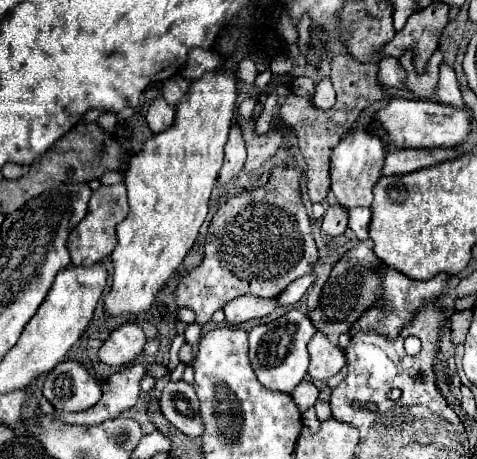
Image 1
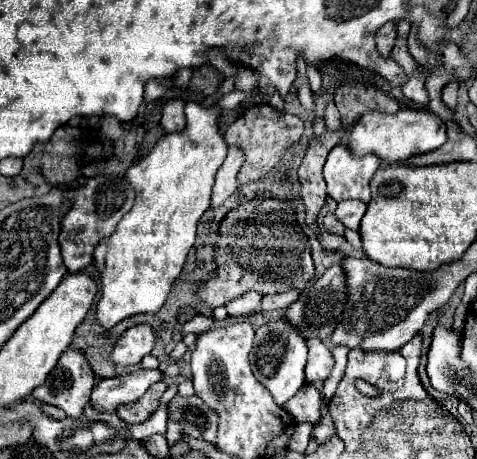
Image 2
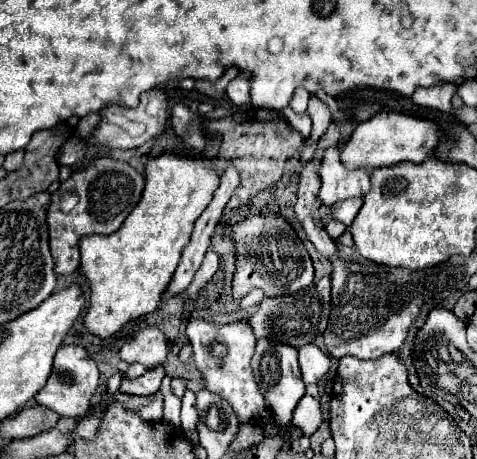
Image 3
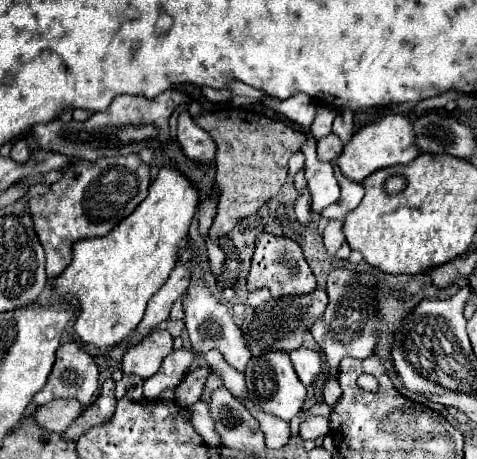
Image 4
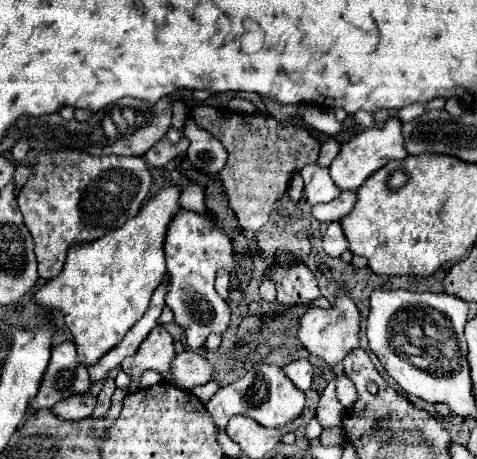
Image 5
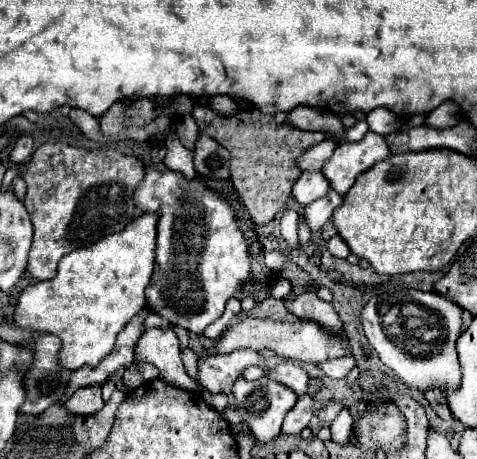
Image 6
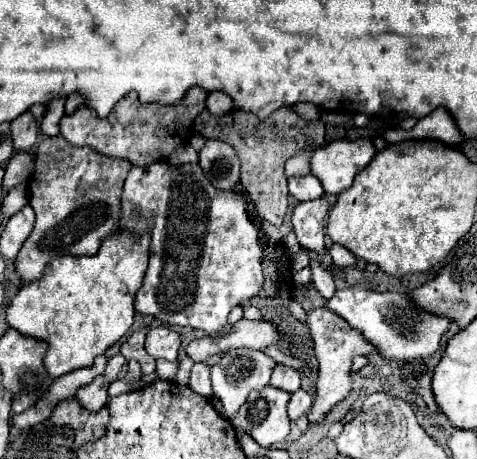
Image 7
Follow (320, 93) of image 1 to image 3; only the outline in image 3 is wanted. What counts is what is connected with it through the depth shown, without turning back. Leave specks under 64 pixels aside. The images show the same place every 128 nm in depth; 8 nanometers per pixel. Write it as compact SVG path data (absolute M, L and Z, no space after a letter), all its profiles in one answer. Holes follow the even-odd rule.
M330 124L326 134L318 140L318 148L326 150L326 148L332 148L332 146L338 146L338 140L340 140L340 132L338 132L336 124Z

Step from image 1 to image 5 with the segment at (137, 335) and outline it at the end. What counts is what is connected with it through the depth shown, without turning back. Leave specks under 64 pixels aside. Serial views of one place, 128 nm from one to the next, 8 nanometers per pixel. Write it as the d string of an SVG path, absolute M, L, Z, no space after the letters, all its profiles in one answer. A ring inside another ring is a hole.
M164 326L152 328L152 332L144 338L140 344L138 352L124 360L122 370L132 378L140 380L144 370L154 370L162 374L166 380L172 378L172 360L174 360L174 340L172 336L164 330Z

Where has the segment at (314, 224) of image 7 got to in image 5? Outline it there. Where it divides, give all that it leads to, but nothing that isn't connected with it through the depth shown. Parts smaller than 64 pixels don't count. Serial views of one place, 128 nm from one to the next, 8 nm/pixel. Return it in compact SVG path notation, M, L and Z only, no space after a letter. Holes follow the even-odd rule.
M340 192L332 202L312 206L312 216L318 222L336 222L346 216L354 206L354 192Z

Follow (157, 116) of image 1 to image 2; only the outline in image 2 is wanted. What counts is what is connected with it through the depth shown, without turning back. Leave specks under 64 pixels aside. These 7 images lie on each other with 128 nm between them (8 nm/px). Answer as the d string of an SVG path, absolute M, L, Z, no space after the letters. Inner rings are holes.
M172 100L164 106L162 110L162 126L166 132L182 132L186 128L186 118L184 118L184 102L182 100Z

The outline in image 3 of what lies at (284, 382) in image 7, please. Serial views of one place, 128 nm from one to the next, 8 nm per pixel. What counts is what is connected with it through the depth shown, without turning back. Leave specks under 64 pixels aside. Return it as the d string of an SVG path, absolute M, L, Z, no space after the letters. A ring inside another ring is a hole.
M306 344L304 348L298 348L298 362L304 384L314 384L322 380L330 368L330 358L316 344Z

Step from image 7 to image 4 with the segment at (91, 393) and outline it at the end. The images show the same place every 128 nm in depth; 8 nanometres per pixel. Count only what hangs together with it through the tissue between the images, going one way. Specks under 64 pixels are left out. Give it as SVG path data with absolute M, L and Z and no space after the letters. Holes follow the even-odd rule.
M52 400L50 404L36 408L34 418L42 428L62 434L84 410L86 406L78 400Z

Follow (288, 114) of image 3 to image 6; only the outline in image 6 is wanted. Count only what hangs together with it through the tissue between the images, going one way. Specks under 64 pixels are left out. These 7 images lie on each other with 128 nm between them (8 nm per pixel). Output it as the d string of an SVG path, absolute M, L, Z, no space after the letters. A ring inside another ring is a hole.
M302 172L292 186L292 196L296 198L296 202L306 206L318 200L320 196L324 196L328 190L330 190L330 184L322 172Z

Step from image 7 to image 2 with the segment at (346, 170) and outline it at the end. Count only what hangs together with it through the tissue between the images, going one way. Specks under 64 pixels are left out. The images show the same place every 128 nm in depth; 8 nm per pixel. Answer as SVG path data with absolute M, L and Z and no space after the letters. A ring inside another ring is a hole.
M400 108L396 114L382 114L382 112L368 112L358 120L358 126L350 132L348 148L354 158L376 154L386 164L396 164L408 160L412 156L432 152L446 142L446 124L428 110L412 110Z

